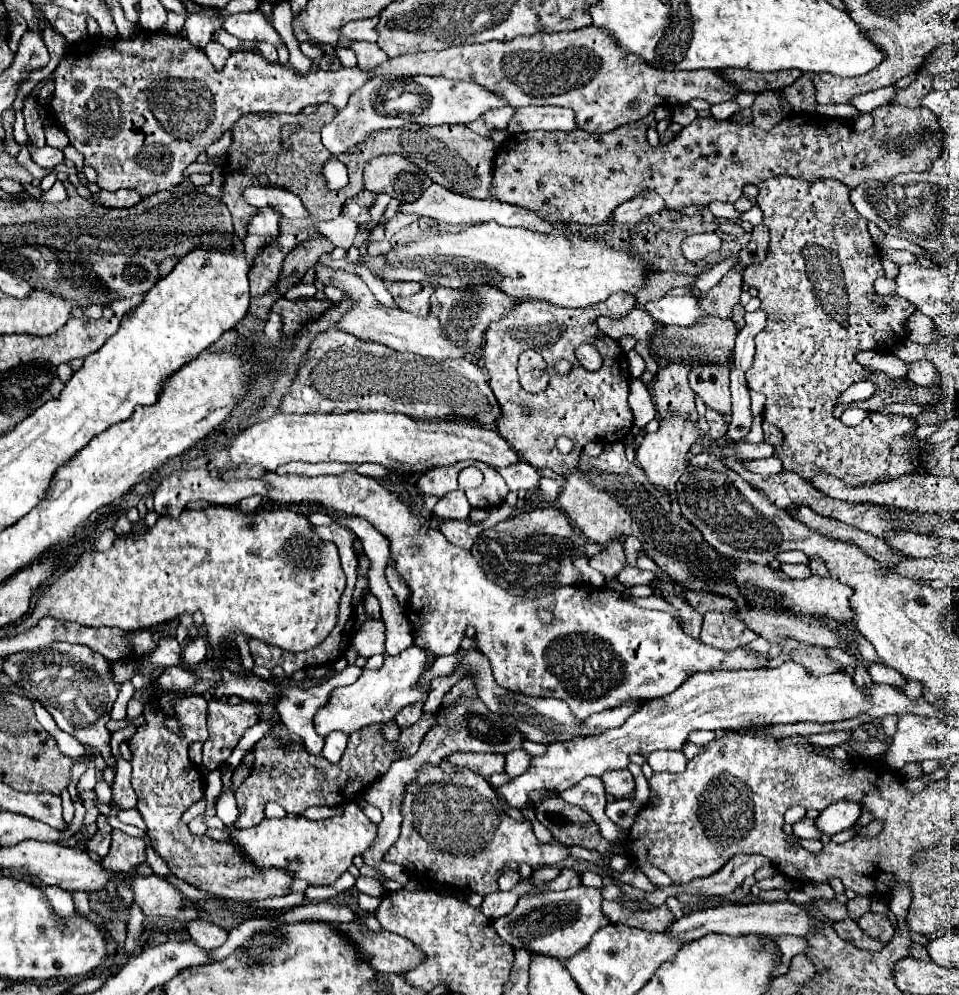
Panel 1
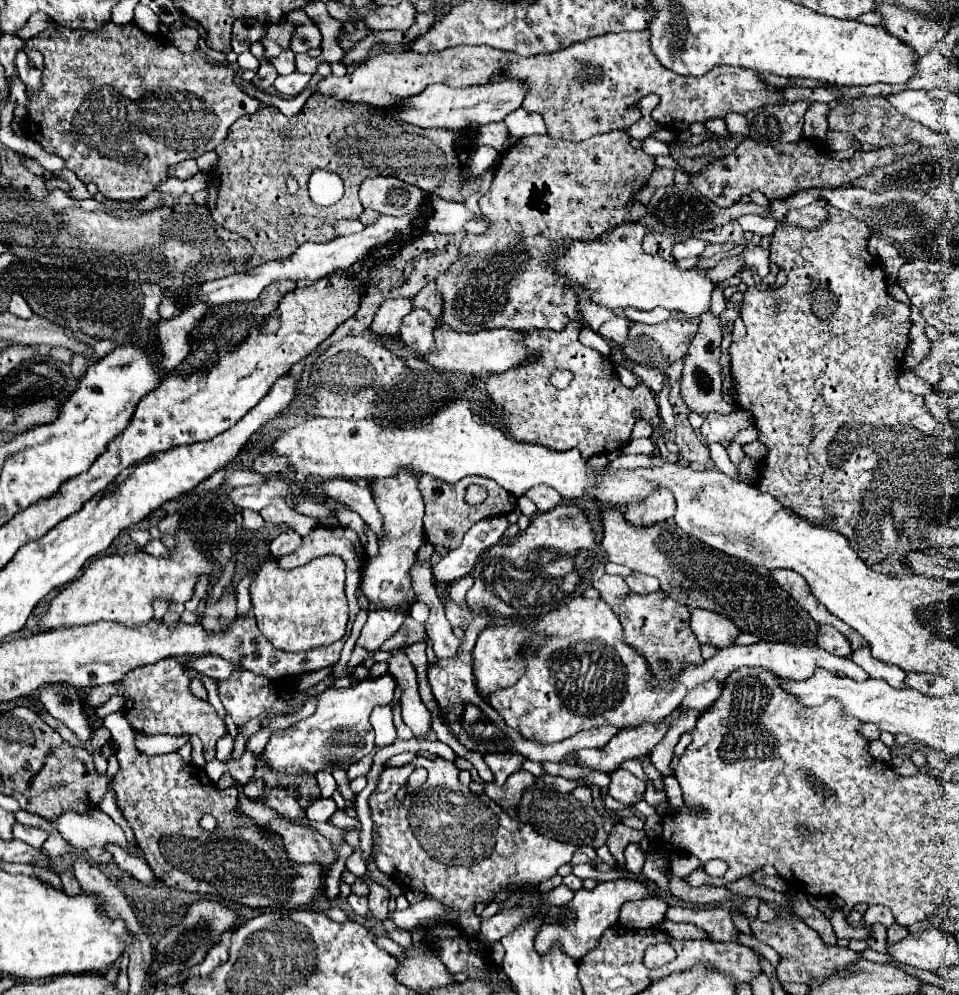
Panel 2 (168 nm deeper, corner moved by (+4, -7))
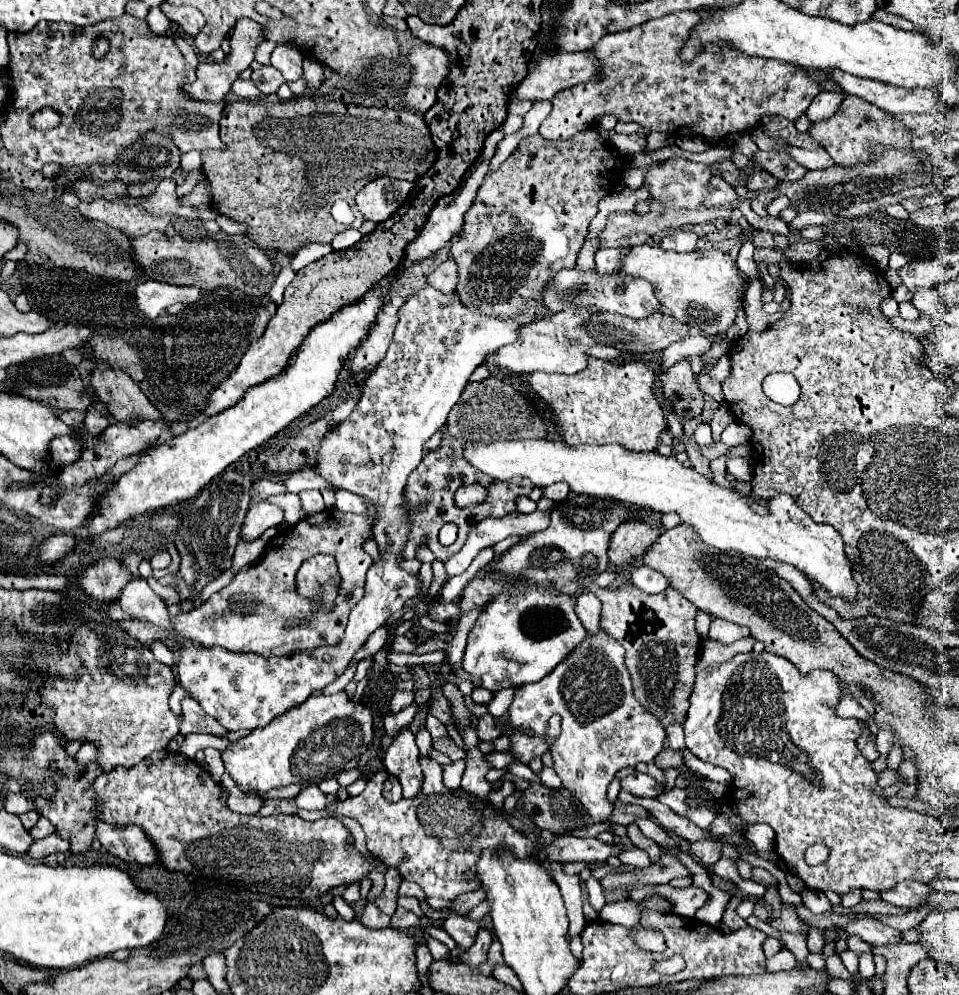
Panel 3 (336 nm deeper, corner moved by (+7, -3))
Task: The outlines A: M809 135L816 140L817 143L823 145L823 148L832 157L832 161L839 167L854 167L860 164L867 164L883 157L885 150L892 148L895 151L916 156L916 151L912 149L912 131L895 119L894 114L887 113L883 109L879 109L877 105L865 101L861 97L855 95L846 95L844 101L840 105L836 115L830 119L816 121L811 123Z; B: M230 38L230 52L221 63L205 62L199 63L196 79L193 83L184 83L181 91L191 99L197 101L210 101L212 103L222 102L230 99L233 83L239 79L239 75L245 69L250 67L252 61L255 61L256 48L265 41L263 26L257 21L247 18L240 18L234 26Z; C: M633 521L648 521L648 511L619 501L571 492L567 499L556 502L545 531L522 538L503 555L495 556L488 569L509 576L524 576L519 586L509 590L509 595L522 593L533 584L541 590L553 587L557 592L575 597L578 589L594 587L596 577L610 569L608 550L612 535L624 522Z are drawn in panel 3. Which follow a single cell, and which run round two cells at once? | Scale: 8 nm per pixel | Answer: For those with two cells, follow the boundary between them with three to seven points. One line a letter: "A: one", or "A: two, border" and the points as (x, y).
A: one
B: one
C: one

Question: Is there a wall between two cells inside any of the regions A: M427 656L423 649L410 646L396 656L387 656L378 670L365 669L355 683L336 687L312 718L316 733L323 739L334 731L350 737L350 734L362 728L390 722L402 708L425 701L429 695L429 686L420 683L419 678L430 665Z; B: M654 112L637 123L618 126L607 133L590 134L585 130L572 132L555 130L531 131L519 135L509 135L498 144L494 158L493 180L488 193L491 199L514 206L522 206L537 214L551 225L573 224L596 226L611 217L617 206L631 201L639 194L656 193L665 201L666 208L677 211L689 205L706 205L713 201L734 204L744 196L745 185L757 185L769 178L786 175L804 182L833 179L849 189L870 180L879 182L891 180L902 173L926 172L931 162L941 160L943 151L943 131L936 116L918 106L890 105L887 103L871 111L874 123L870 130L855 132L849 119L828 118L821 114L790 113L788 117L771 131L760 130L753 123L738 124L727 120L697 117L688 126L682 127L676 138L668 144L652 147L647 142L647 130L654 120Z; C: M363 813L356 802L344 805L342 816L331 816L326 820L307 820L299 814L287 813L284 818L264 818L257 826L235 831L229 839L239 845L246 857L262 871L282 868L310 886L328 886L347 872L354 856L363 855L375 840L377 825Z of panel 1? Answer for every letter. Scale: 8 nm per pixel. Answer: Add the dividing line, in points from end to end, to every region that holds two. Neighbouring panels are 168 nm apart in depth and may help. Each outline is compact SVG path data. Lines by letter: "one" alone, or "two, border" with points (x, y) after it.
A: one
B: one
C: one

